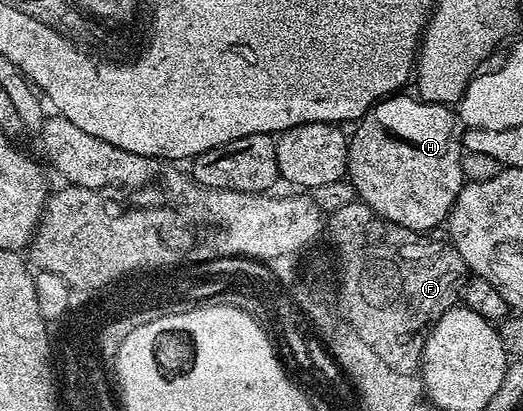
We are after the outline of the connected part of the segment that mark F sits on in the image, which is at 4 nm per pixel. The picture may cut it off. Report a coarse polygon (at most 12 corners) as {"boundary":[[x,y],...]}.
{"boundary":[[338,208],[344,310],[396,370],[457,305],[451,241]]}

